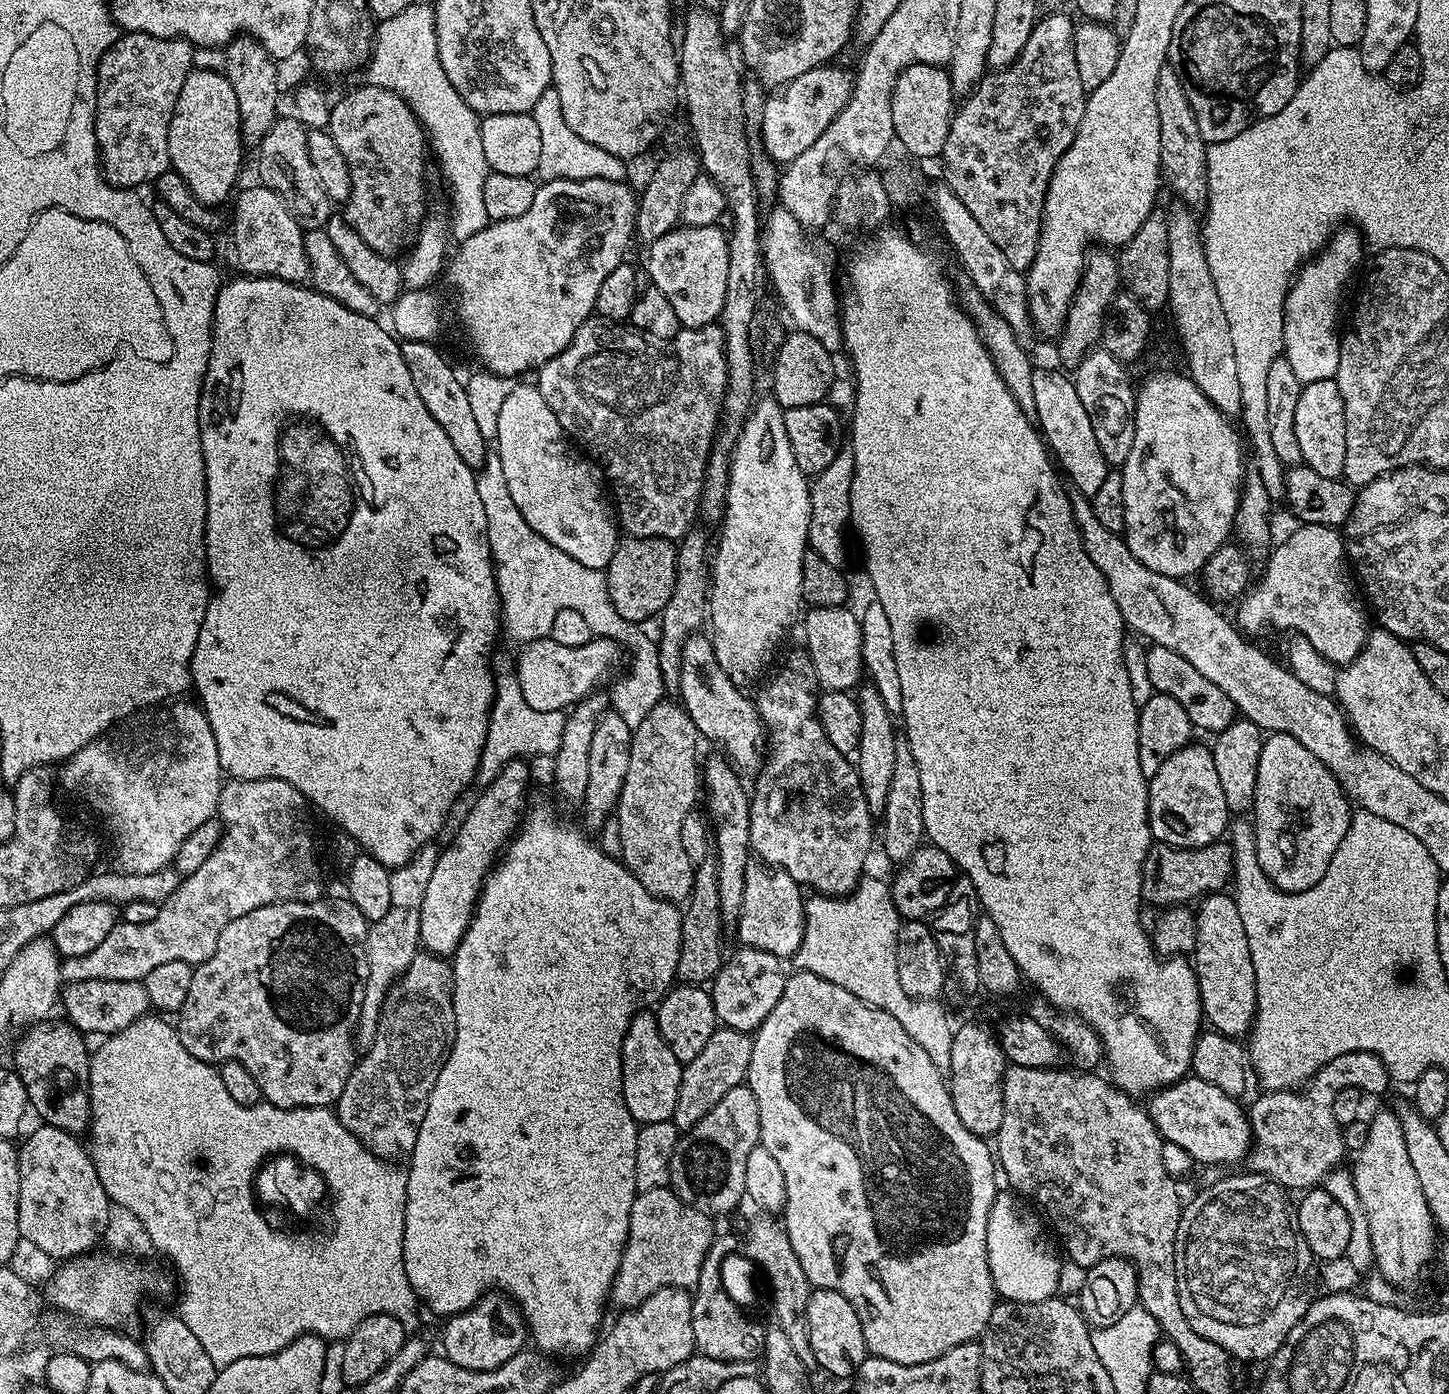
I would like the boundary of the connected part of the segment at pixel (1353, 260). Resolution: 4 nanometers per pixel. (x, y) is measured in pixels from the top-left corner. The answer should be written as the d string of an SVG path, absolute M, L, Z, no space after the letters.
M1340 226L1329 235L1325 245L1315 253L1297 271L1293 281L1288 286L1288 297L1284 300L1284 347L1282 355L1290 362L1294 374L1298 374L1301 385L1310 382L1322 382L1331 380L1338 370L1338 358L1340 357L1340 341L1342 328L1340 324L1340 303L1344 300L1344 291L1356 272L1356 267L1364 260L1364 248L1366 240L1359 228L1355 226Z

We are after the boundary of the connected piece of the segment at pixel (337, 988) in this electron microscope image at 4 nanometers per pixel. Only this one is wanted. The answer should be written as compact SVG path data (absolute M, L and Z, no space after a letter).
M347 898L340 900L287 900L281 904L267 904L258 906L258 910L250 910L250 914L242 914L242 918L234 918L218 934L218 942L214 946L214 954L206 958L206 962L195 965L190 978L190 990L186 994L186 1002L182 1002L178 1013L178 1031L182 1046L194 1054L202 1062L219 1066L227 1060L242 1062L254 1082L258 1082L260 1095L267 1103L273 1104L275 1108L326 1108L335 1105L337 1098L346 1090L346 1082L350 1078L352 1069L355 1068L358 1059L358 1048L354 1043L356 1024L360 1020L362 1010L362 994L366 986L366 934L370 922L362 918L358 906L354 906Z

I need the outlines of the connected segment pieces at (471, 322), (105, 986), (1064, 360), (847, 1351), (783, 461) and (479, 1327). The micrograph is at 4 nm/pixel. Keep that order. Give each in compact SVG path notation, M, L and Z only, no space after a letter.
M590 178L589 180L550 180L544 183L541 183L537 187L536 193L534 194L534 203L530 205L530 210L526 210L526 214L518 214L518 218L506 218L505 220L493 220L489 222L484 229L478 231L478 234L474 234L473 237L466 238L465 241L462 241L458 244L456 249L451 253L450 259L446 264L446 276L448 274L448 284L450 287L456 291L456 316L460 319L460 324L464 327L464 332L468 335L468 344L473 348L474 351L480 355L480 360L487 371L498 374L499 376L507 376L509 378L516 378L516 375L519 372L528 372L531 370L539 369L541 364L546 363L550 358L554 358L557 354L567 346L570 342L570 338L574 338L574 334L578 330L578 326L582 326L587 320L595 313L596 311L596 299L598 298L598 290L602 286L603 280L610 275L610 270L614 270L614 266L618 266L625 259L624 251L628 248L628 243L633 243L634 240L634 229L636 226L636 206L638 203L638 196L635 191L631 192L627 188L627 183L618 181L618 180L599 180L598 178Z
M83 980L73 984L64 984L62 988L63 1015L69 1024L72 1024L79 1032L91 1034L97 1032L97 1037L107 1038L120 1032L126 1026L138 1022L143 1016L149 1015L150 1005L144 985L138 980Z
M1092 250L1087 253L1084 262L1084 275L1080 277L1080 285L1072 299L1070 310L1066 314L1066 322L1058 339L1055 341L1056 352L1060 355L1059 367L1064 370L1074 370L1086 358L1086 354L1097 347L1098 341L1104 335L1108 307L1113 307L1118 293L1122 288L1120 265L1117 257L1108 250Z
M813 1288L810 1302L806 1302L806 1318L816 1368L825 1368L832 1376L855 1377L869 1351L862 1334L862 1322L854 1306L850 1306L850 1302L842 1294L838 1294L838 1290Z
M765 394L764 397L760 397L753 403L752 410L749 412L748 417L744 419L744 425L740 431L740 437L736 443L735 448L732 449L732 454L730 457L730 467L728 469L728 502L724 505L724 519L722 521L722 529L724 528L724 537L720 540L720 545L715 545L714 548L714 559L710 564L710 624L712 620L712 632L710 631L710 639L712 641L712 649L716 651L716 661L720 664L721 672L725 672L731 680L737 682L743 682L743 680L752 680L760 671L764 668L764 663L768 660L768 655L776 648L776 643L784 636L784 631L791 626L792 623L797 623L798 617L802 612L802 601L804 595L802 594L802 562L804 561L805 552L809 551L808 547L808 527L810 526L810 494L808 489L810 487L809 477L802 474L802 470L798 470L798 462L794 462L794 450L790 450L790 438L786 434L786 422L784 421L784 409L780 407L774 396L770 394Z
M496 1290L480 1297L477 1304L470 1306L465 1312L447 1317L443 1324L443 1355L447 1356L450 1362L475 1372L494 1370L502 1366L502 1362L510 1362L510 1358L521 1352L529 1339L528 1326L524 1323L520 1308L513 1300Z

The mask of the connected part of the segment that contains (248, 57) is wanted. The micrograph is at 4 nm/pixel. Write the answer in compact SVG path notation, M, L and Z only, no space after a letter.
M238 35L224 48L226 66L224 76L234 86L234 95L238 97L238 114L240 115L240 139L245 145L259 145L262 138L274 126L278 119L276 102L282 93L279 78L276 76L277 61L273 60L253 36Z

